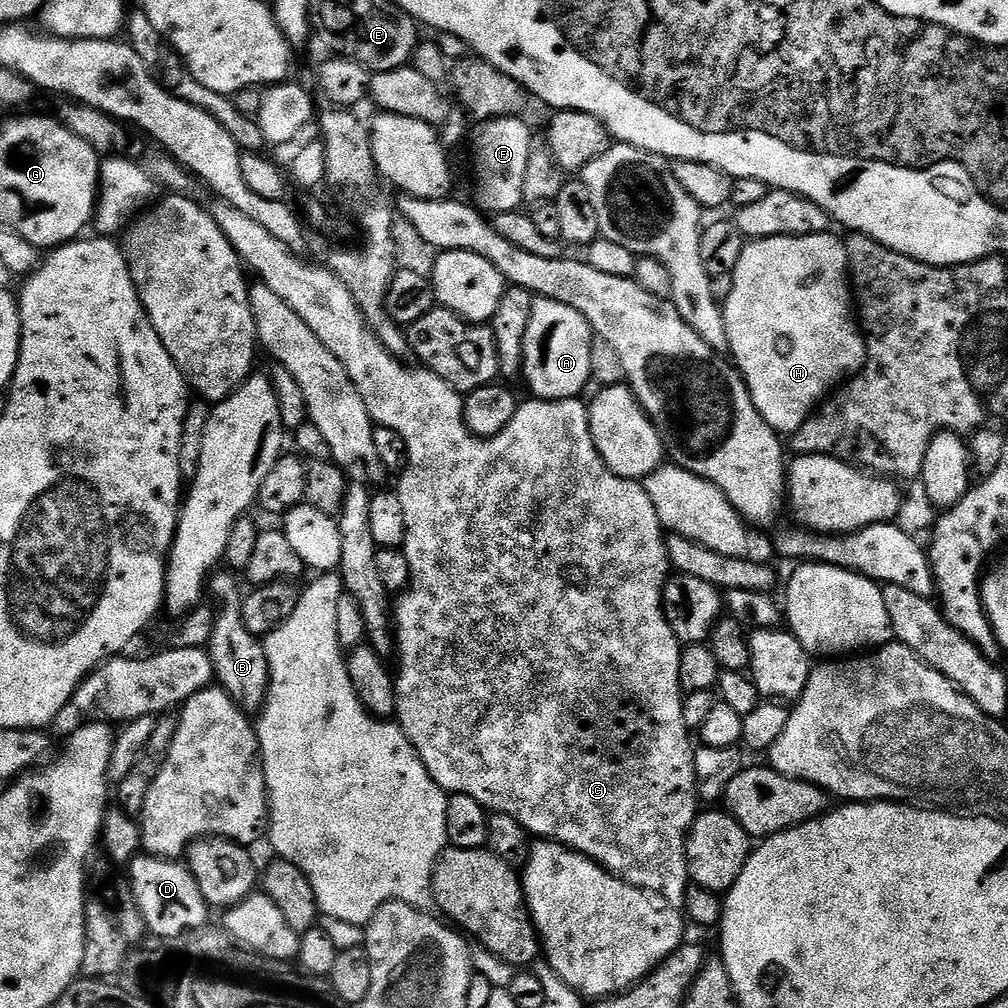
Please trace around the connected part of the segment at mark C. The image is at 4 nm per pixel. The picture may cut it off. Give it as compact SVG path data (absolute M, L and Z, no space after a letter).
M216 202L216 205L211 205L210 211L212 217L218 222L222 234L226 234L230 246L234 246L234 250L240 255L241 261L249 269L252 267L260 275L257 276L259 283L270 286L270 290L274 290L274 294L278 294L278 298L282 298L282 302L286 302L286 306L290 306L290 310L294 310L294 314L298 314L298 318L302 318L302 322L306 322L306 326L310 326L310 330L314 330L314 334L318 334L322 346L326 346L326 350L330 350L330 354L334 354L334 358L338 358L338 362L342 362L346 374L350 374L354 386L358 386L358 394L362 394L362 402L366 402L366 410L372 416L373 425L389 428L398 434L402 434L402 442L406 442L408 465L404 472L399 473L398 480L400 480L400 485L395 491L398 494L398 498L402 498L402 510L406 514L406 538L404 539L402 551L406 554L406 562L410 562L410 578L408 579L406 591L397 599L401 600L395 601L394 604L394 652L397 657L400 655L400 672L398 668L394 676L396 682L395 719L406 734L406 738L414 746L417 756L426 766L432 781L445 794L457 792L458 794L470 794L470 798L478 798L480 805L488 809L489 813L501 812L502 814L510 814L510 818L517 820L533 837L541 840L553 840L556 844L565 844L567 848L572 848L576 852L590 857L596 864L601 864L607 872L614 873L620 880L625 880L636 888L643 888L645 892L655 894L667 904L673 906L683 905L690 887L688 859L684 857L684 847L688 845L688 832L692 829L692 823L696 821L698 815L698 807L696 808L696 804L698 805L696 748L694 747L694 740L692 744L691 738L688 737L691 736L690 730L682 718L682 706L684 705L685 697L685 693L680 691L680 653L682 645L674 634L674 630L664 613L664 586L667 584L670 575L666 530L660 524L658 510L654 510L654 502L650 502L650 494L646 494L643 483L622 478L618 474L614 474L614 470L610 470L606 466L602 454L598 454L598 450L594 446L594 438L590 430L590 418L588 417L589 405L585 404L580 398L574 400L528 398L525 404L523 401L517 407L514 418L510 422L510 426L506 426L506 430L502 430L497 436L491 436L488 440L482 440L480 437L475 436L464 421L464 396L457 392L454 386L450 386L450 382L438 378L430 369L423 366L408 368L412 366L388 353L386 346L382 346L382 342L378 342L378 338L366 326L366 322L362 318L362 314L358 310L350 290L346 290L346 286L342 286L342 282L338 282L338 278L328 267L320 265L319 268L316 264L307 264L303 260L305 258L303 255L290 251L285 244L278 242L278 238L274 238L274 234L270 234L270 230L265 230L262 226L258 226L258 222L253 222L250 218L246 218L242 214L242 210L234 210L234 206Z

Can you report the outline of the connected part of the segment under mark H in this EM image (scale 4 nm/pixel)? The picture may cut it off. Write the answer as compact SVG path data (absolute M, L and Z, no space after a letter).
M823 232L817 236L775 236L774 238L745 243L742 254L738 258L738 266L732 271L732 289L722 302L728 352L731 359L750 390L750 398L754 402L754 406L758 406L758 410L766 423L775 432L781 434L797 432L807 422L809 416L817 411L818 405L833 389L843 385L849 378L857 376L864 369L864 361L868 358L868 349L864 347L864 333L857 317L854 315L854 297L850 287L848 255L844 249L844 240L832 235Z

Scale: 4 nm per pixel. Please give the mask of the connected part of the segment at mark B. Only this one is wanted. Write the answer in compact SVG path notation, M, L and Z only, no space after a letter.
M217 570L209 579L207 591L220 603L220 608L218 607L216 612L214 630L208 639L206 651L212 663L215 683L224 689L224 693L245 714L256 714L268 701L270 662L266 658L266 650L261 637L250 634L250 630L246 630L246 622L242 622L245 593L240 592L240 584L236 581L236 576L237 573L232 570Z

